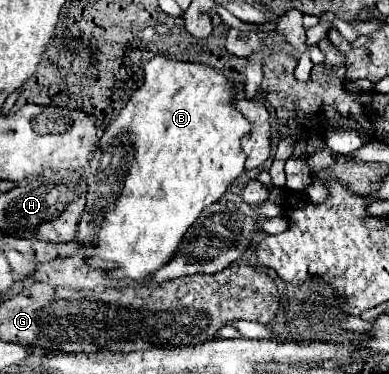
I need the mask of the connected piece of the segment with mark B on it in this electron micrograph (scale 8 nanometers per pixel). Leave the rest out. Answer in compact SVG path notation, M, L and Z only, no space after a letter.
M154 56L146 64L144 74L144 84L120 110L116 120L106 126L98 150L90 160L90 170L86 172L86 206L78 224L78 236L100 246L102 260L118 264L116 270L108 272L108 278L136 278L140 284L174 258L184 234L200 212L218 202L230 182L240 176L246 162L240 138L252 126L232 106L232 80L206 64Z

